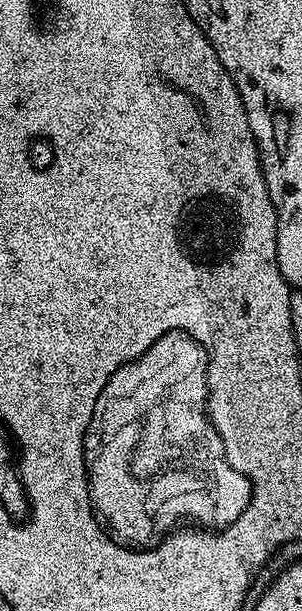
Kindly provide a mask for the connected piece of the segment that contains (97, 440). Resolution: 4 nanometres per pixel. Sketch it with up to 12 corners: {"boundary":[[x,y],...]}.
{"boundary":[[168,331],[85,434],[109,538],[230,527],[249,479],[209,419],[209,354]]}

